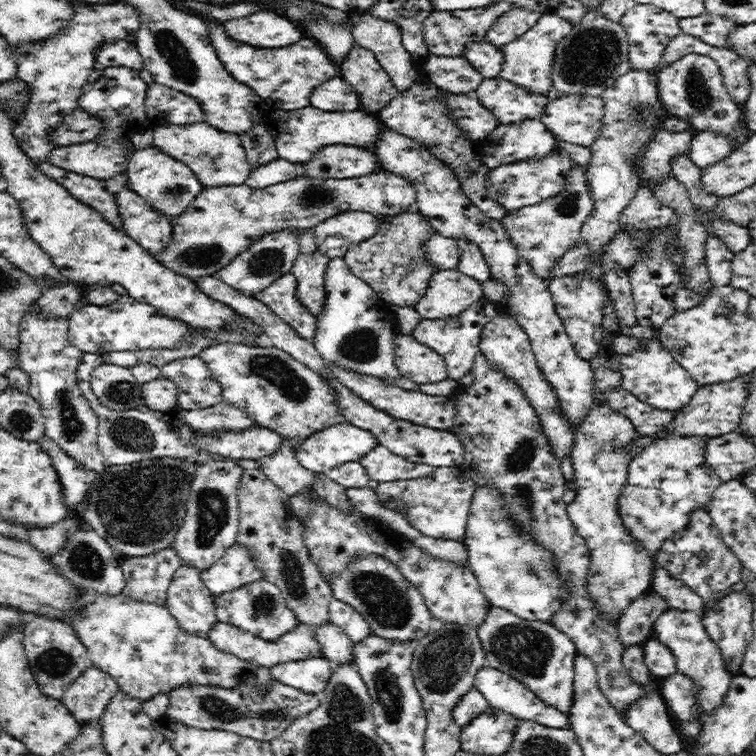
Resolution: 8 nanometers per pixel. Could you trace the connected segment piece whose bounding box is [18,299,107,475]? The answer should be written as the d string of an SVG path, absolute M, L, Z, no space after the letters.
M39 299L32 300L19 318L19 367L27 372L33 381L28 394L38 402L41 413L45 416L45 437L58 444L60 450L74 461L100 475L107 463L98 450L98 421L77 386L74 370L80 362L82 351L73 347L66 338L68 326L69 319L46 313L40 307Z

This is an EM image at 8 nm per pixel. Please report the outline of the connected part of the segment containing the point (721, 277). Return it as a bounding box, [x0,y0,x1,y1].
[706,235,735,287]

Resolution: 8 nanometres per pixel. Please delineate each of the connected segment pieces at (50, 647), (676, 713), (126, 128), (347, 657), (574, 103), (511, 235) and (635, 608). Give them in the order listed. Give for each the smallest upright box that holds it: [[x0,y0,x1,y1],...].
[[23,615,92,700],[658,671,694,720],[46,67,148,181],[317,623,355,668],[538,92,603,146],[500,163,595,283],[617,590,667,650]]

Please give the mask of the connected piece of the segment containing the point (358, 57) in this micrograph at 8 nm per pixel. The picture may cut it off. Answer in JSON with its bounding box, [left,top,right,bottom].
[337,41,399,115]

